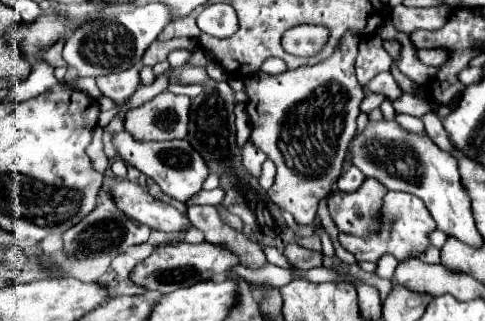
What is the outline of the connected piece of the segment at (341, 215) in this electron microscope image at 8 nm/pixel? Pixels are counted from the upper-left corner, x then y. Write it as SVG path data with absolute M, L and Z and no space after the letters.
M366 179L354 193L338 191L332 195L332 221L340 233L370 235L382 227L382 203L386 187L376 179Z

